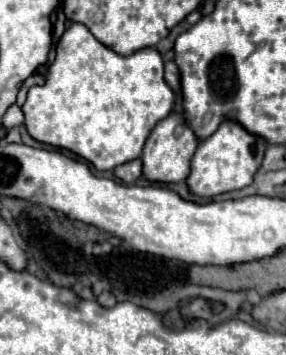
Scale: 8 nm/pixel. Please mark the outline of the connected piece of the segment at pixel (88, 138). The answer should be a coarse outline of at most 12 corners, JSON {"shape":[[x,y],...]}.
{"shape":[[72,24],[22,112],[98,172],[172,112],[156,48],[120,56]]}

